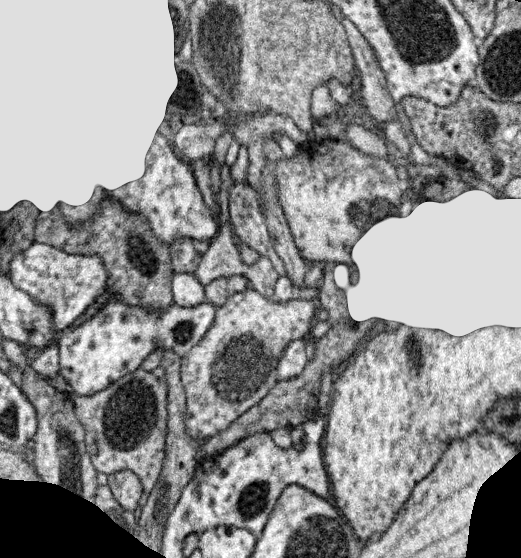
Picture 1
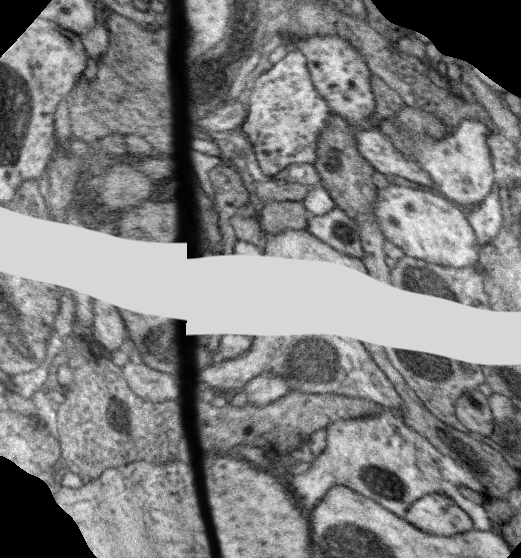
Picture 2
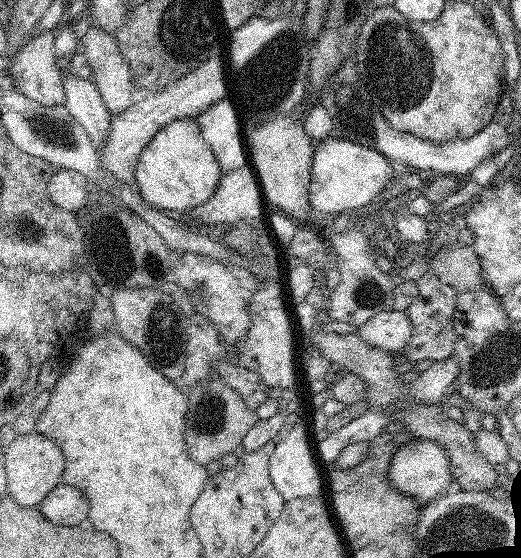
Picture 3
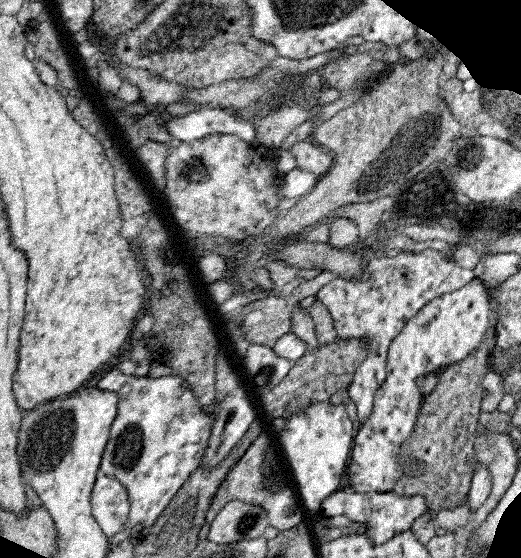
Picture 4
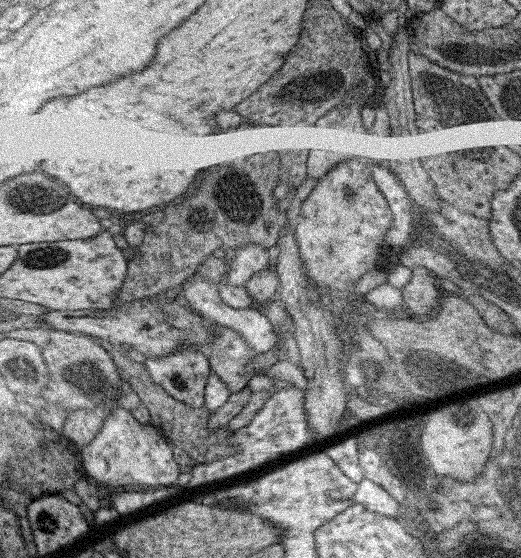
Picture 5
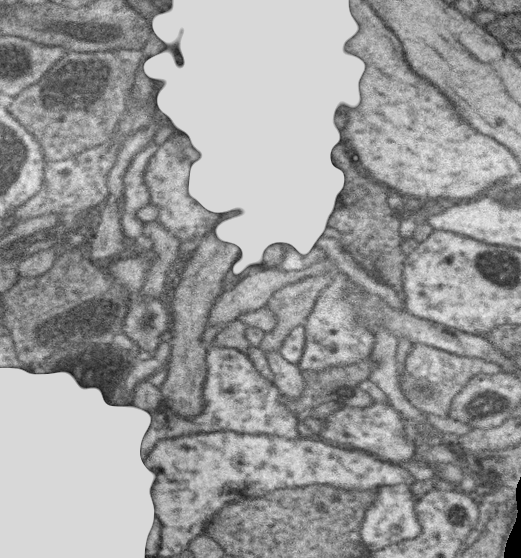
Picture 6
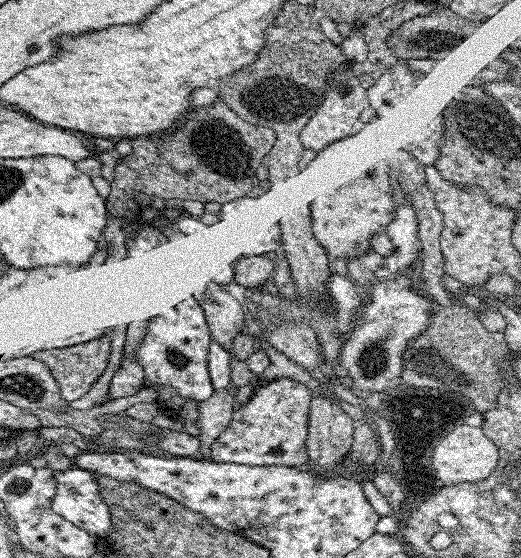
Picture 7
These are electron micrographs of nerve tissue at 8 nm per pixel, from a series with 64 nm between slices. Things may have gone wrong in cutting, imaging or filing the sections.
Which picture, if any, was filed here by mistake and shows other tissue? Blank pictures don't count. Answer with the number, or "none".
3

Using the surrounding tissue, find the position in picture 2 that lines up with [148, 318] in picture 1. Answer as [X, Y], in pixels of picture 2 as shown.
[362, 205]

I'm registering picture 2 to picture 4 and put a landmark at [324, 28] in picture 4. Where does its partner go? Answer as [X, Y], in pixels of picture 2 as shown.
[34, 128]

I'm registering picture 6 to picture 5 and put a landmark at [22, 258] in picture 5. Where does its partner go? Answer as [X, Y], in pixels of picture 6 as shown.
[517, 270]

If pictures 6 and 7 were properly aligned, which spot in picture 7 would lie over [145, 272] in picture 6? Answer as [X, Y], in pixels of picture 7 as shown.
[382, 309]

